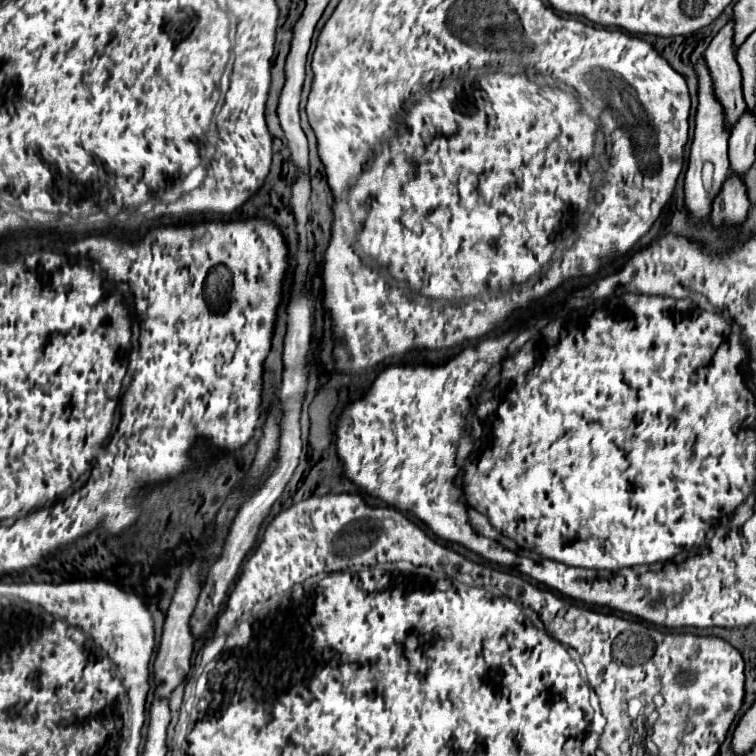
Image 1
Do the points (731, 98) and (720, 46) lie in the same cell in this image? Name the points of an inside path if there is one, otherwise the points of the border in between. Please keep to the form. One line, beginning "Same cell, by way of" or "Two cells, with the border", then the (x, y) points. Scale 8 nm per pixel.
Same cell, by way of (722, 75)

